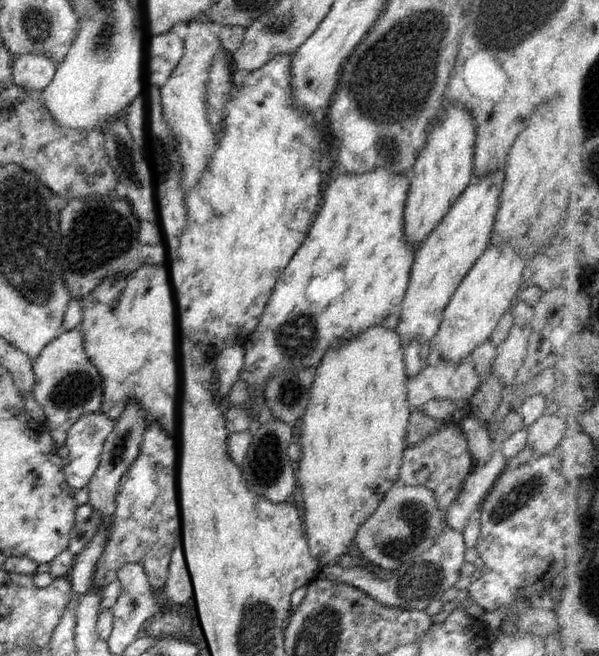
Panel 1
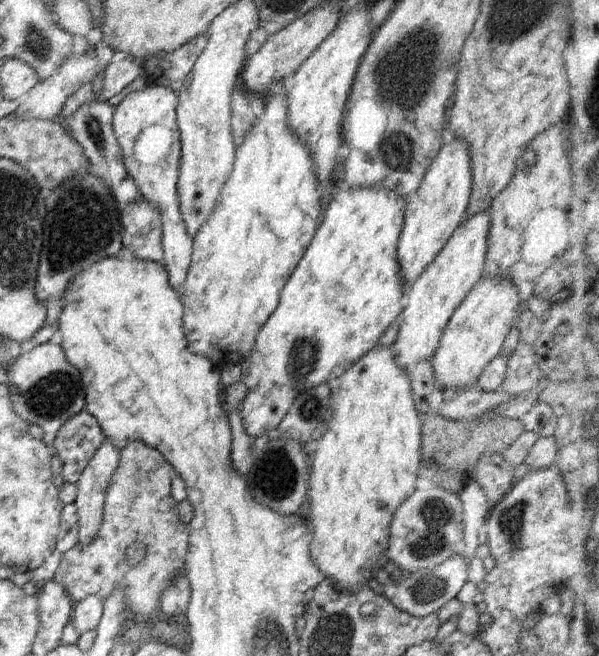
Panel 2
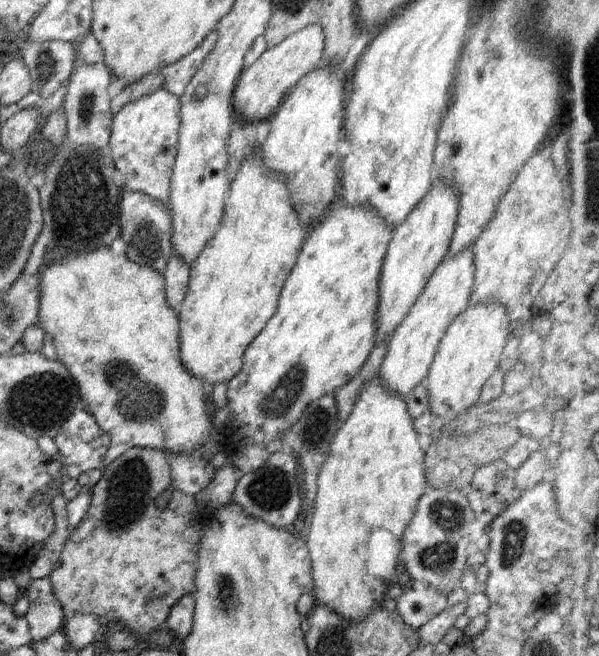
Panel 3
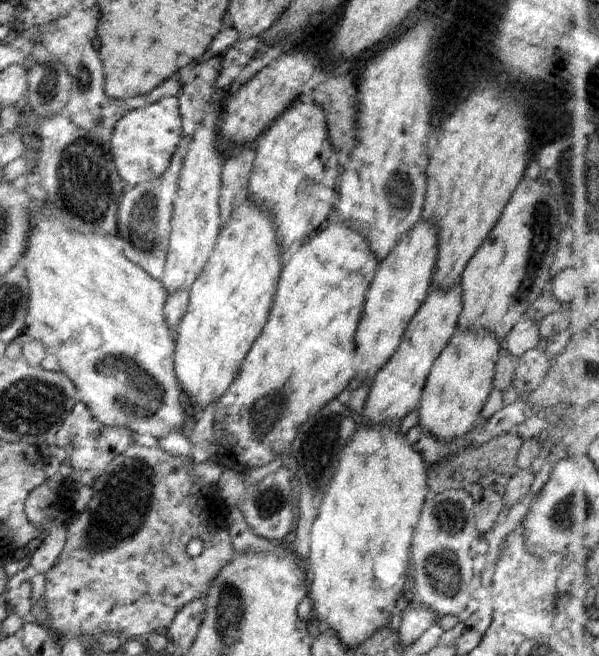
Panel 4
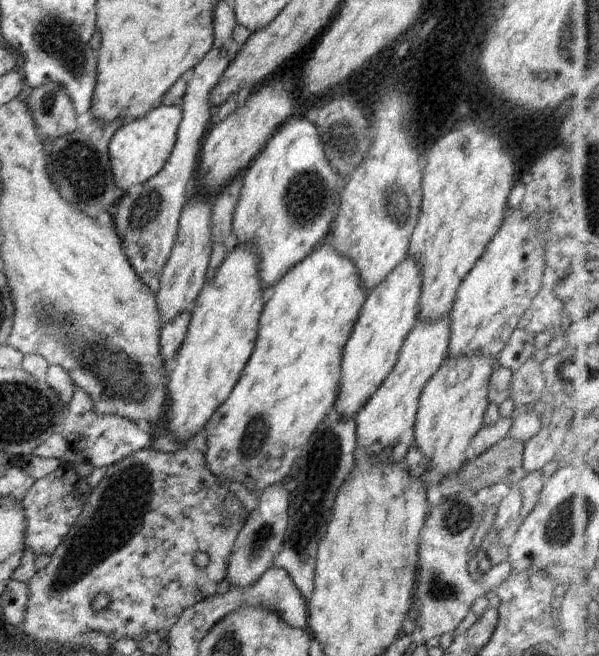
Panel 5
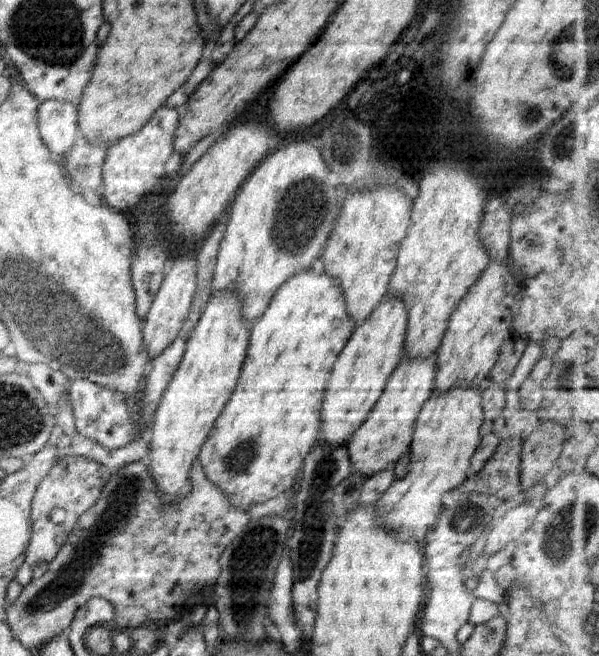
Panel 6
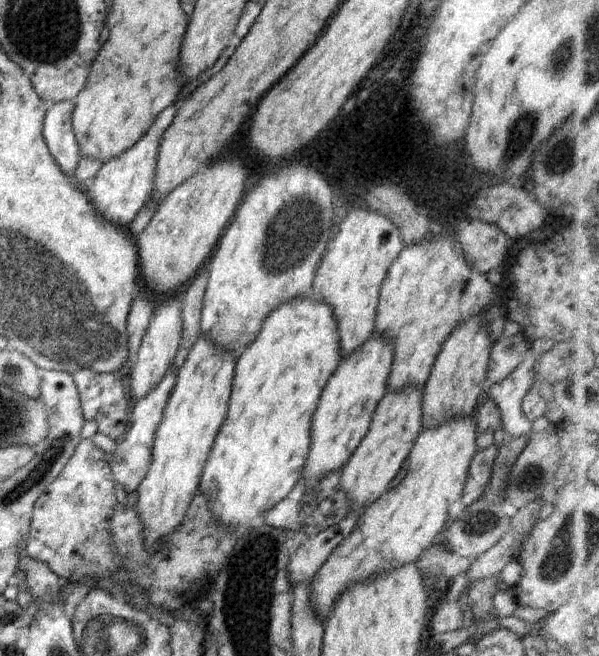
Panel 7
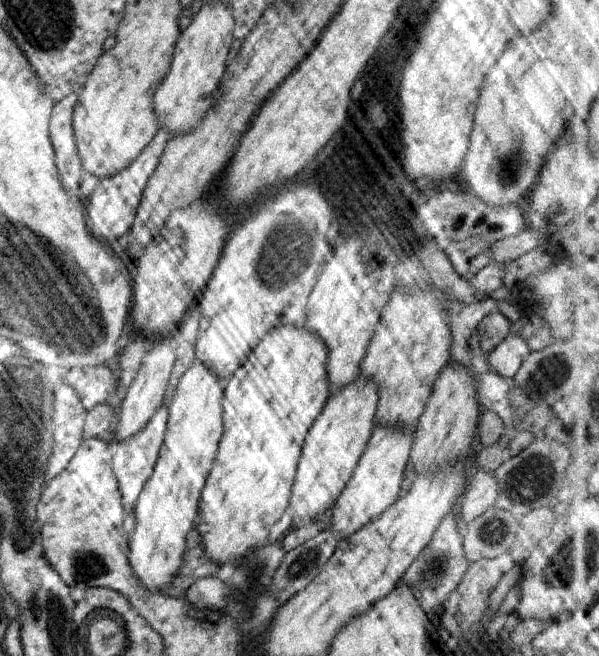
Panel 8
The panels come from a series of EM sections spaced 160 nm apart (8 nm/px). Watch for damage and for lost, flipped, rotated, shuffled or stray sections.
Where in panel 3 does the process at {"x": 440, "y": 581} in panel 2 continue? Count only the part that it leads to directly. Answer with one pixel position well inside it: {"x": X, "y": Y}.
{"x": 418, "y": 607}

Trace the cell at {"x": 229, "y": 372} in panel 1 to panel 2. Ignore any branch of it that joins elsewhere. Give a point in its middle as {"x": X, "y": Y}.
{"x": 242, "y": 457}

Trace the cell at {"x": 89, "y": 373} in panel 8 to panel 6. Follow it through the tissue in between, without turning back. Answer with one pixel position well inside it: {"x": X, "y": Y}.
{"x": 101, "y": 414}

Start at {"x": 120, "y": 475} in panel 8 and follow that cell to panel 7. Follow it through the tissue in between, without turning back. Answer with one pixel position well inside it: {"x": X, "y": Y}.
{"x": 132, "y": 461}

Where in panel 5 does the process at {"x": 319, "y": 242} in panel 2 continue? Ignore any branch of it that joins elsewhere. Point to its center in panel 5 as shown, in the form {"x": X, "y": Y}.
{"x": 292, "y": 380}

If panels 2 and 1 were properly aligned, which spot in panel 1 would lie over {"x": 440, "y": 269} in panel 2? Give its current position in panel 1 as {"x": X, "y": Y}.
{"x": 432, "y": 270}

